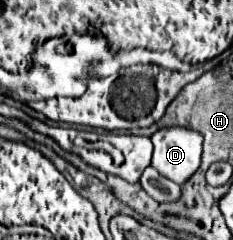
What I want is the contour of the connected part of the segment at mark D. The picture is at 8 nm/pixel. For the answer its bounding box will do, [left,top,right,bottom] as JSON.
[152,128,202,184]

